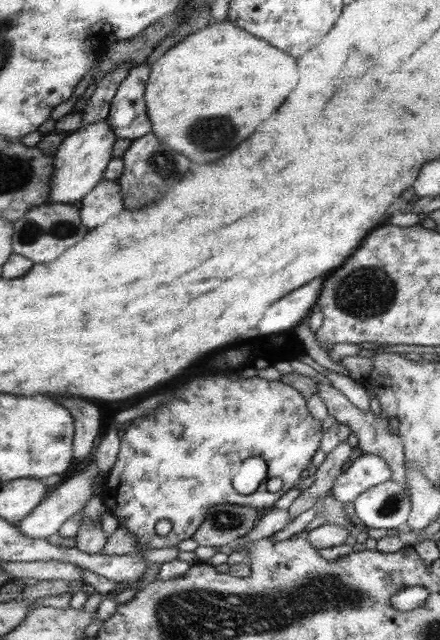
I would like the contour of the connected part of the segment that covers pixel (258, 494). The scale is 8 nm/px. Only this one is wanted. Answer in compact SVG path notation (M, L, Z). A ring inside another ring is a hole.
M209 375L209 377L197 377L197 379L191 379L187 385L183 385L183 389L177 391L177 393L171 397L169 403L165 401L163 407L159 407L159 413L157 413L157 415L155 415L155 413L143 415L143 417L139 417L139 419L135 419L135 421L131 423L128 430L120 437L120 448L114 466L107 472L107 477L104 479L100 498L106 505L106 509L113 514L115 519L117 519L117 523L125 525L127 533L137 541L135 547L137 547L138 552L145 549L176 548L179 541L191 539L191 537L194 536L199 525L205 520L207 511L214 505L233 504L249 508L253 507L255 509L270 509L273 507L275 499L279 499L283 493L289 491L289 489L295 485L295 481L299 479L301 469L309 463L311 455L315 453L315 449L317 449L317 445L319 445L319 439L321 439L319 423L317 423L313 414L306 408L305 398L293 386L285 385L281 381L269 381L263 378L250 377L249 375L237 375L237 377L235 377L235 375ZM253 456L260 457L265 461L267 472L266 479L249 495L235 493L235 490L231 487L232 474L241 461ZM274 477L281 479L282 486L278 491L271 493L265 489L265 482ZM161 519L165 519L171 523L171 531L169 531L165 537L159 537L159 535L154 534L154 525Z

